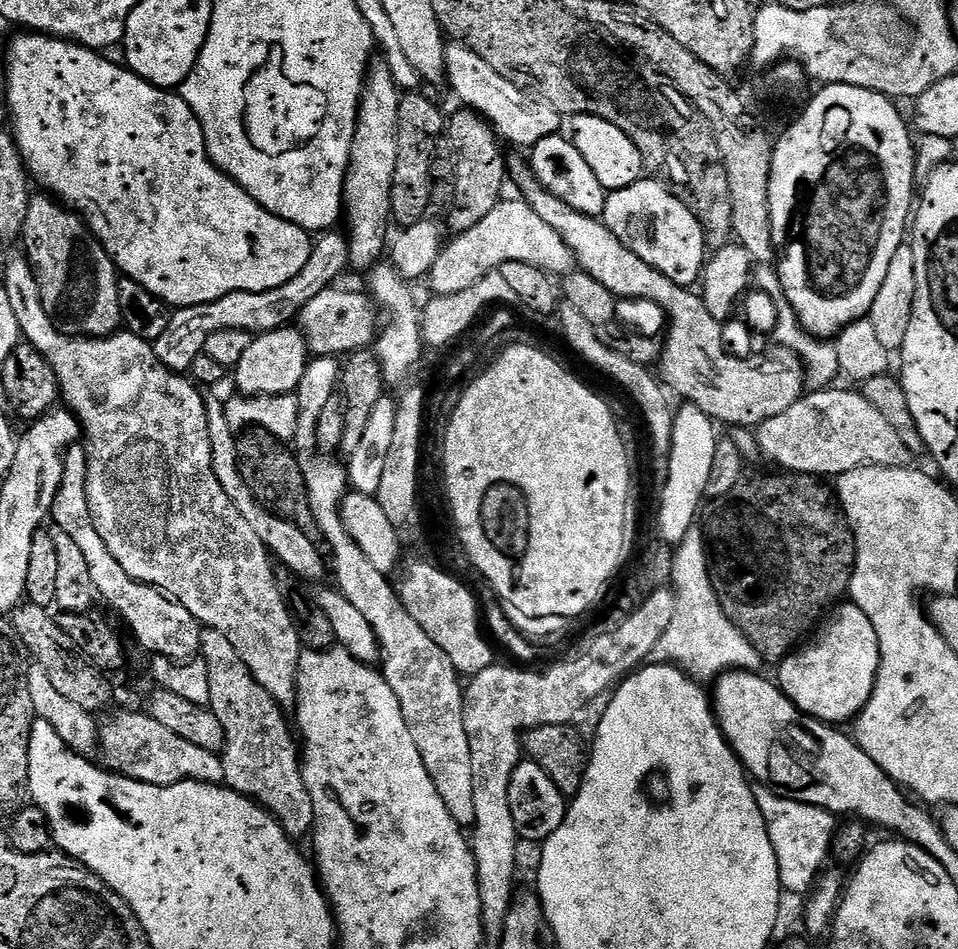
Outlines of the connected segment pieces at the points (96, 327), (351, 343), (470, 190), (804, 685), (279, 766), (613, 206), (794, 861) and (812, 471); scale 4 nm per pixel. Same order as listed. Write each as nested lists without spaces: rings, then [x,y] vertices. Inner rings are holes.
[[[33,195],[30,210],[26,210],[23,244],[42,294],[42,306],[61,332],[67,336],[95,338],[121,331],[124,318],[118,298],[121,277],[112,255],[88,229],[79,212],[51,195]]]
[[[333,286],[322,290],[318,298],[313,298],[300,311],[298,324],[308,341],[308,350],[313,357],[340,358],[345,354],[367,349],[375,341],[378,335],[378,323],[376,324],[378,305],[371,295],[361,292],[343,292],[340,286]]]
[[[460,110],[464,112],[456,112],[453,116],[450,116],[450,119],[447,121],[446,124],[446,136],[447,139],[452,139],[452,144],[456,147],[456,160],[454,159],[454,167],[456,169],[456,202],[455,205],[449,207],[447,209],[446,215],[448,215],[448,224],[447,227],[451,229],[453,233],[457,232],[465,232],[466,230],[470,230],[470,226],[478,226],[478,222],[482,222],[482,218],[486,218],[486,214],[490,214],[490,210],[494,210],[494,206],[498,206],[502,197],[505,195],[504,192],[504,180],[506,184],[506,177],[509,175],[510,168],[509,165],[506,163],[504,164],[504,152],[500,149],[500,144],[502,145],[501,137],[498,135],[495,128],[492,127],[491,124],[488,123],[487,120],[484,119],[483,116],[480,115],[478,112],[473,112],[471,110]]]
[[[844,603],[833,607],[811,639],[778,665],[780,691],[804,715],[833,726],[844,726],[847,720],[849,723],[859,716],[874,690],[880,665],[880,643],[874,622],[862,614],[858,605]]]
[[[204,628],[200,633],[200,656],[208,671],[210,698],[207,707],[226,730],[226,746],[222,753],[224,784],[261,804],[279,820],[286,835],[297,842],[303,841],[303,836],[305,839],[313,831],[316,815],[310,790],[306,790],[302,752],[294,732],[292,737],[288,729],[285,709],[258,686],[246,662],[242,662],[234,646],[226,642],[226,634]]]
[[[641,178],[625,189],[608,192],[602,219],[614,238],[634,250],[642,262],[654,266],[654,270],[675,284],[692,286],[695,280],[697,283],[701,279],[706,263],[704,226],[700,217],[675,194],[667,183],[659,179]]]
[[[753,783],[752,793],[763,821],[766,822],[775,858],[778,859],[781,889],[785,893],[807,895],[819,877],[822,864],[826,858],[829,859],[832,840],[838,827],[837,817],[820,807],[780,796],[764,784]]]
[[[836,387],[809,391],[790,410],[782,410],[782,414],[759,424],[754,432],[759,451],[789,473],[817,478],[835,478],[867,464],[909,467],[913,454],[898,438],[898,430],[886,422],[886,417],[865,398],[863,391],[847,392]]]

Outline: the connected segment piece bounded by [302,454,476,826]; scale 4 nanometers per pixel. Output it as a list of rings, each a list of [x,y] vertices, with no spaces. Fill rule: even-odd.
[[[320,455],[324,456],[303,457],[302,471],[308,483],[314,521],[323,536],[323,543],[332,547],[330,568],[334,576],[336,572],[335,587],[370,622],[377,635],[382,675],[398,698],[402,718],[406,718],[406,730],[413,736],[414,746],[418,746],[418,754],[422,754],[426,774],[434,778],[434,786],[438,786],[446,810],[450,810],[452,817],[462,826],[475,825],[474,766],[470,766],[470,738],[466,738],[462,677],[450,658],[438,650],[438,642],[432,641],[426,630],[410,618],[393,581],[391,584],[388,581],[391,579],[378,571],[374,562],[362,554],[354,538],[350,538],[340,513],[340,504],[350,491],[347,467],[341,461],[339,464],[331,460],[328,457],[331,455]]]

